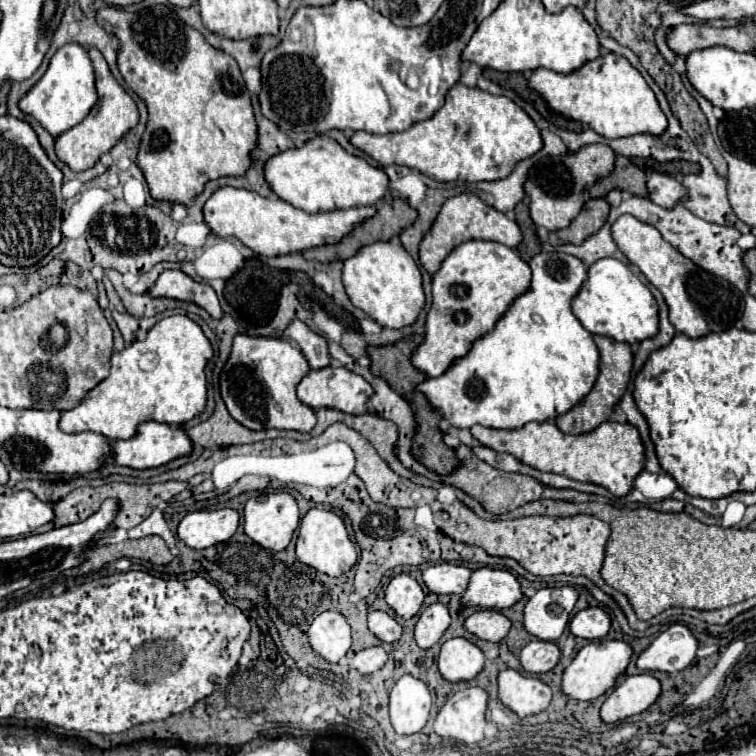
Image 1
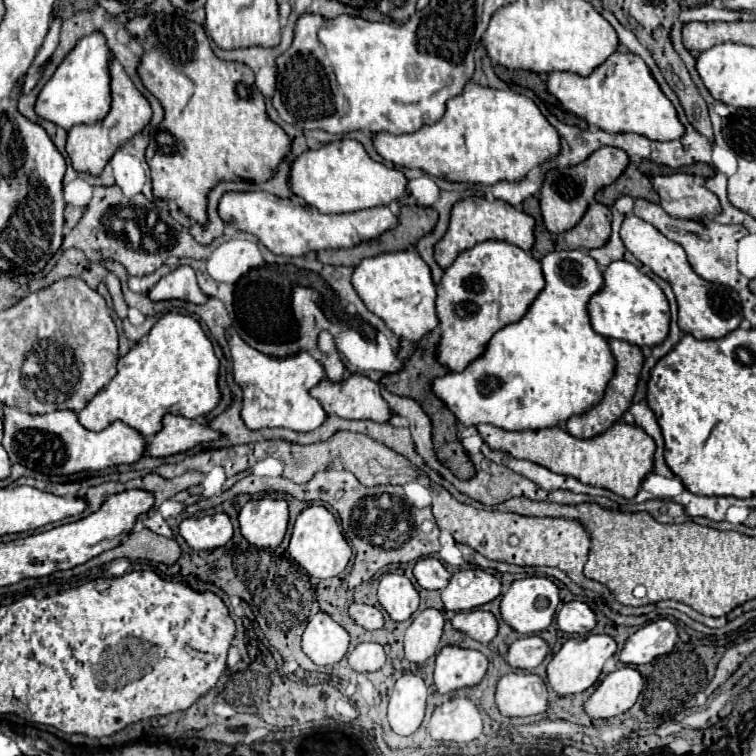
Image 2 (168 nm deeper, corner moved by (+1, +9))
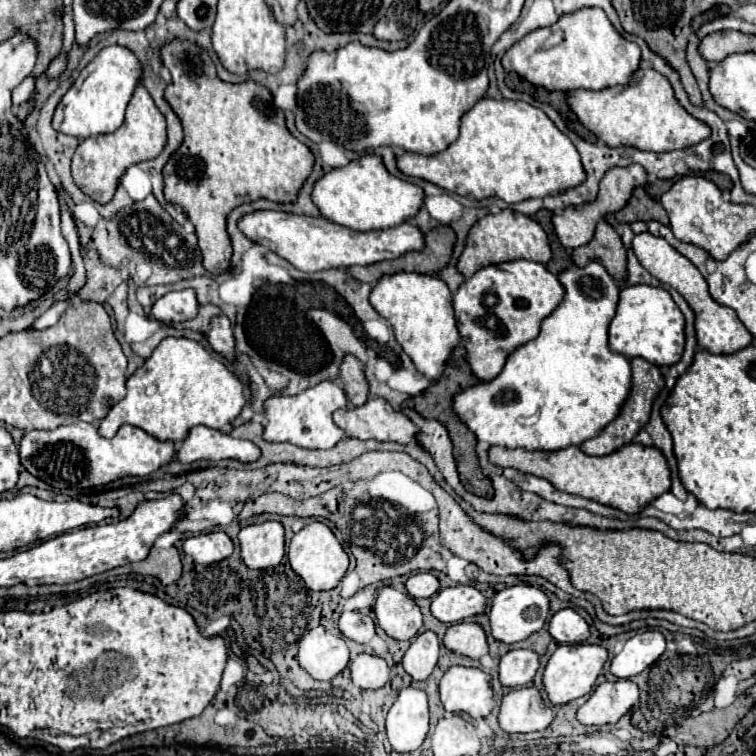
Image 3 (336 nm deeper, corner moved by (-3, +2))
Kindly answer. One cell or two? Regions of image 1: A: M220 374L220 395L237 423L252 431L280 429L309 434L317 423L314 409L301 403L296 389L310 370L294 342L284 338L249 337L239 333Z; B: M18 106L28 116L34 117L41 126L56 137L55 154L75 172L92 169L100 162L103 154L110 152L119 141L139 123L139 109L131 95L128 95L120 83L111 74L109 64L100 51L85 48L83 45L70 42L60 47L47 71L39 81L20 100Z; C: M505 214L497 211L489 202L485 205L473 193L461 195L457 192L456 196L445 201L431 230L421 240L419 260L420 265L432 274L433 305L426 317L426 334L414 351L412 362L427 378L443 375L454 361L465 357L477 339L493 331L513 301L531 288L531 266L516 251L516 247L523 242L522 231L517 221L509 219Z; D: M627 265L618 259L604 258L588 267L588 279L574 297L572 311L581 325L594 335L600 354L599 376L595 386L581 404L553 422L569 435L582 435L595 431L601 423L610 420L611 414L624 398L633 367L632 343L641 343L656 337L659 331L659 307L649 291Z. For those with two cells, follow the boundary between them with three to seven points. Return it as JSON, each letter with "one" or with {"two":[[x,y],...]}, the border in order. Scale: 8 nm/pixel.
{"A":"one","B":{"two":[[88,48],[97,100],[77,124],[56,138]]},"C":{"two":[[515,250],[495,240],[465,240],[446,255],[442,263],[432,274]]},"D":{"two":[[594,336],[608,336],[619,342],[626,342],[630,346]]}}

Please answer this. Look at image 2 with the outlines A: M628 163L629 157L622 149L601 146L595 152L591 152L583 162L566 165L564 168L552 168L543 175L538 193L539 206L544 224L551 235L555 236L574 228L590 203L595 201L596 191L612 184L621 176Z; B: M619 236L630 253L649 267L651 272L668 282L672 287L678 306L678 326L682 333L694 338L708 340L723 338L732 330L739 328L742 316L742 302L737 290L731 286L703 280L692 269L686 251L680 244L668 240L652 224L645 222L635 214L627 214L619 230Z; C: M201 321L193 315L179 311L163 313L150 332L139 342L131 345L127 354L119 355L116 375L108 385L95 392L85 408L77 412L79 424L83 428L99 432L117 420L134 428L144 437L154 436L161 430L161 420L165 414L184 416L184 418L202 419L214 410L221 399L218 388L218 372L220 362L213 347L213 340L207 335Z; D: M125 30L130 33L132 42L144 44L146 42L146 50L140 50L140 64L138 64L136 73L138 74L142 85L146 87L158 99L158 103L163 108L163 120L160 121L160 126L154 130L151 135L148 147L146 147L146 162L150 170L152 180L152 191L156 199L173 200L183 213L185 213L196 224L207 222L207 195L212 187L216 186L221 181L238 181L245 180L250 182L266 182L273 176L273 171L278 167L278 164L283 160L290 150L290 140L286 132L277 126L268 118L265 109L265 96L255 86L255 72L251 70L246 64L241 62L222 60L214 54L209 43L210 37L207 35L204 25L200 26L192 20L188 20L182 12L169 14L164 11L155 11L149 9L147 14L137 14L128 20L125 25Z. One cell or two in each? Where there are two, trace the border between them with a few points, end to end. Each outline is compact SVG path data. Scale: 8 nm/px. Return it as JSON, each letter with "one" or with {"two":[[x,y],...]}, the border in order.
{"A":"one","B":"one","C":"one","D":"one"}

